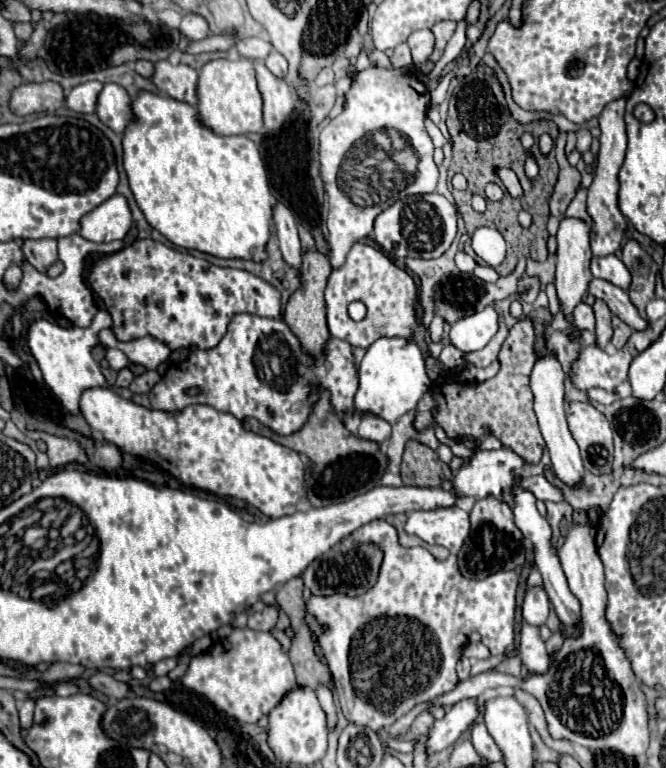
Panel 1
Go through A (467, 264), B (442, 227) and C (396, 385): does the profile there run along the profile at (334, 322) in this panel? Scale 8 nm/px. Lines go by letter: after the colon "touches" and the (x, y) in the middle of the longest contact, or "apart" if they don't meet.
A: apart
B: touches (388, 254)
C: touches (387, 336)

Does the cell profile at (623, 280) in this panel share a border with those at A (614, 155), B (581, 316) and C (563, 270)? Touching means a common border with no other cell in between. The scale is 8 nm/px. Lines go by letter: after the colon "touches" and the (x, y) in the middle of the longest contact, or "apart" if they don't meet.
A: touches (603, 256)
B: apart
C: touches (589, 267)

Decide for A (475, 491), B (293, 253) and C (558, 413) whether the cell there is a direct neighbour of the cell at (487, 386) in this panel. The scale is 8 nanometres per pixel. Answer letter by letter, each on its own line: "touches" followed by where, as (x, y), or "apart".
A: touches (516, 452)
B: apart
C: touches (532, 403)

